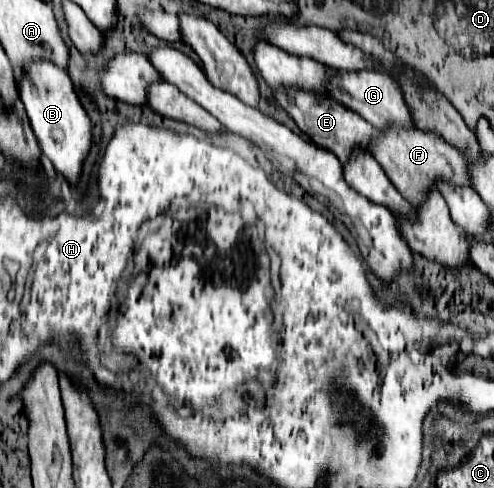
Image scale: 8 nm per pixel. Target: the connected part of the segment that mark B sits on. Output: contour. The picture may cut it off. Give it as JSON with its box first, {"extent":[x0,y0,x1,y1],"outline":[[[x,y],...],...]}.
{"extent":[19,61,93,185],"outline":[[[41,61],[41,63],[35,63],[31,71],[21,77],[19,95],[43,155],[53,163],[55,171],[63,175],[69,185],[77,185],[83,171],[83,161],[91,149],[93,127],[91,127],[91,119],[87,111],[83,109],[73,89],[71,79],[67,77],[67,73],[61,73],[57,65],[51,65],[49,61]]]}

